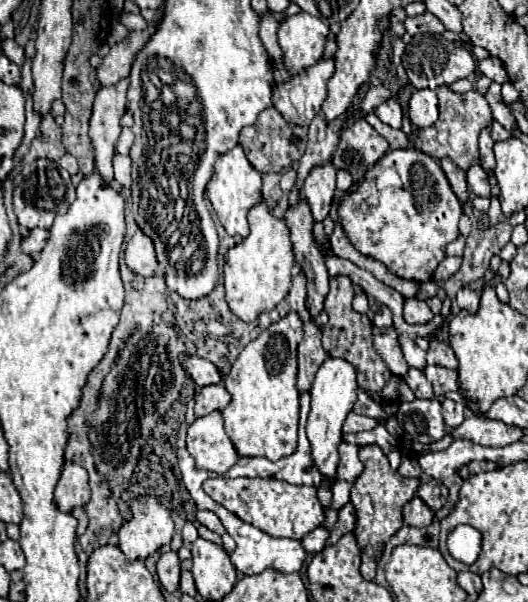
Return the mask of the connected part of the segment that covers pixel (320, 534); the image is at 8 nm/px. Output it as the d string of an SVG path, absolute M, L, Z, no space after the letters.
M318 526L318 528L314 528L308 536L302 538L302 546L306 548L306 552L318 554L318 552L322 552L322 548L326 546L328 536L330 536L330 530L324 528L324 526Z

